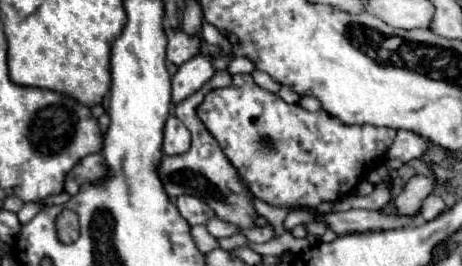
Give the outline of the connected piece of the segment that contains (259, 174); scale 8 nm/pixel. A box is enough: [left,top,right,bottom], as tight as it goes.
[198,74,396,208]

